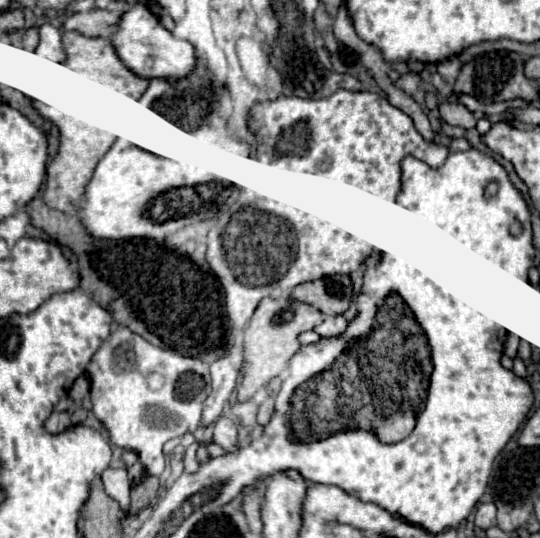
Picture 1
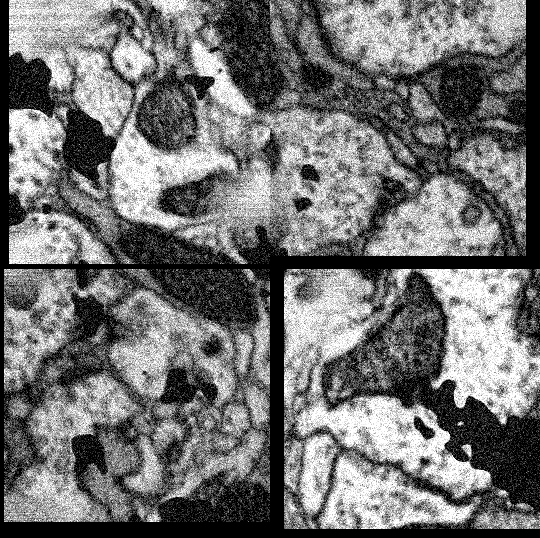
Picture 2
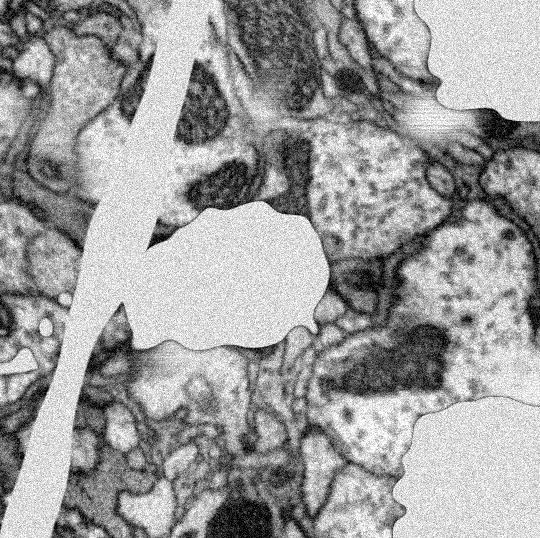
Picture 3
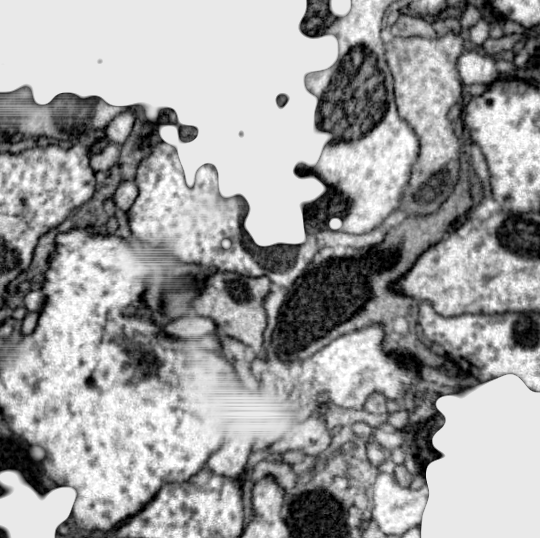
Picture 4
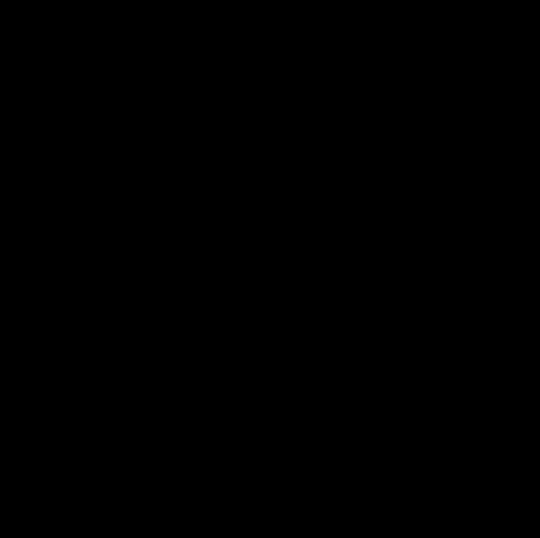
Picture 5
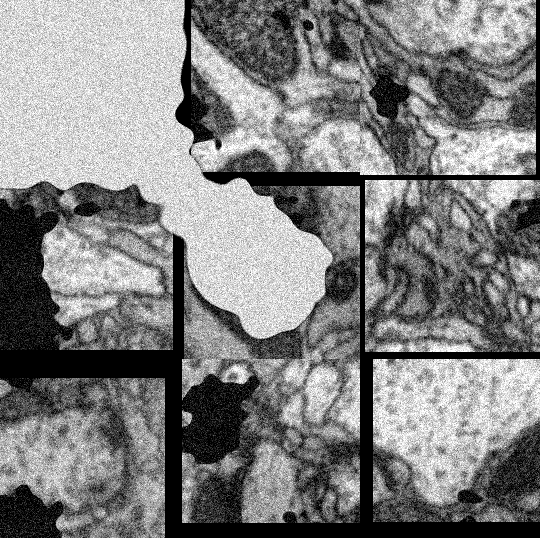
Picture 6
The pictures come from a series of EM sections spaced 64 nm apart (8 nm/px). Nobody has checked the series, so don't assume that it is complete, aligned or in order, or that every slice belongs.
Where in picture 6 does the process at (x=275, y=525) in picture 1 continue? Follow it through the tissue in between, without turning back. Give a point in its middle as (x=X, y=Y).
(x=323, y=384)

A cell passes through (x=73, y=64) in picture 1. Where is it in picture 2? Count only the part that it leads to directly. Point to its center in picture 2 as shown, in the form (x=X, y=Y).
(x=104, y=101)

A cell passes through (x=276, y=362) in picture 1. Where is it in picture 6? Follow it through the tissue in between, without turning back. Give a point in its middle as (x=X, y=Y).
(x=355, y=297)

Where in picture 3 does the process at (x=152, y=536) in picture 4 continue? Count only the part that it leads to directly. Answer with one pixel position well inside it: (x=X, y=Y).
(x=371, y=512)

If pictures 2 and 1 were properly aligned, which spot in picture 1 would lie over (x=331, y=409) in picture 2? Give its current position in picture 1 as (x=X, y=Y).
(x=304, y=439)

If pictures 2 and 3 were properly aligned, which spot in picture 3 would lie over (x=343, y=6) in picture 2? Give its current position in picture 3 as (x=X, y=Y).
(x=374, y=8)

